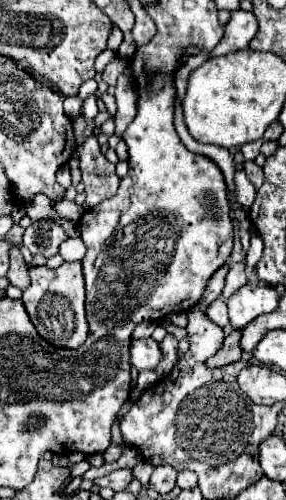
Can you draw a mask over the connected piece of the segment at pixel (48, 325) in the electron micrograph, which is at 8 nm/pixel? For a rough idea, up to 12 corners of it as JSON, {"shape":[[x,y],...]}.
{"shape":[[81,262],[29,270],[23,304],[59,348],[87,338]]}

